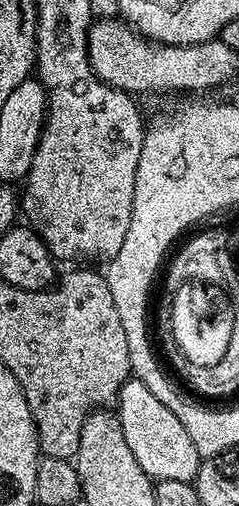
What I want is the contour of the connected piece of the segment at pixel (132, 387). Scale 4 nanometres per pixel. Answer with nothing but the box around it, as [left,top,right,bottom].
[115,377,203,483]

